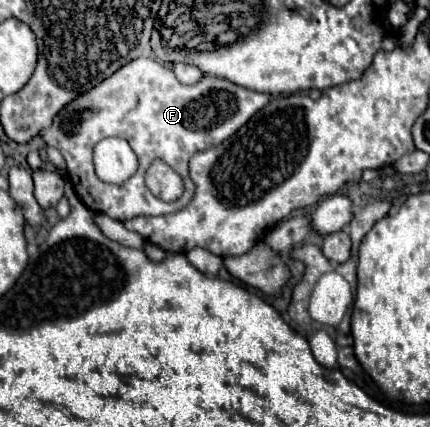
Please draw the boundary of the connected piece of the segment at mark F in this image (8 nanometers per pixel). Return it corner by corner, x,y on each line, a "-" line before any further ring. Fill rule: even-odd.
137,58
97,84
97,88
85,92
85,96
73,100
73,104
67,104
51,128
41,132
41,138
47,146
55,146
63,154
71,186
89,210
103,212
115,220
127,220
139,214
157,216
181,210
193,198
193,182
187,172
189,156
233,136
267,102
269,94
247,90
217,76
203,76
193,86
181,84
169,66
153,58
-
105,136
125,138
139,158
139,170
119,186
99,182
93,168
93,146
-
157,156
183,178
185,192
177,202
163,202
145,188
143,174

